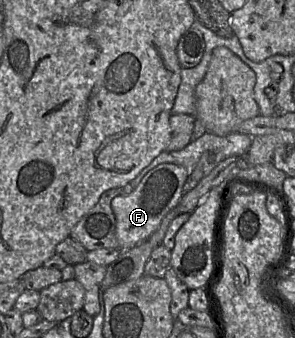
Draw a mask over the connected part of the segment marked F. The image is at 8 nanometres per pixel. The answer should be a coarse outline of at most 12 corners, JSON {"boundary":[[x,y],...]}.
{"boundary":[[162,163],[111,201],[120,250],[179,204],[188,176]]}

